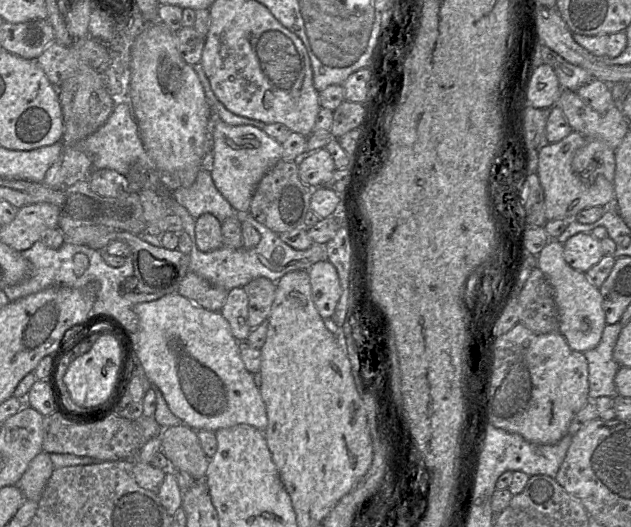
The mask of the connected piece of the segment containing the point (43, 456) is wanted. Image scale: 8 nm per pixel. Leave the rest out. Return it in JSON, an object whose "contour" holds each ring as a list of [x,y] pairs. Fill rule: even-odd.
{"contour":[[[42,451],[31,460],[16,485],[27,499],[39,501],[54,469],[49,454]]]}

